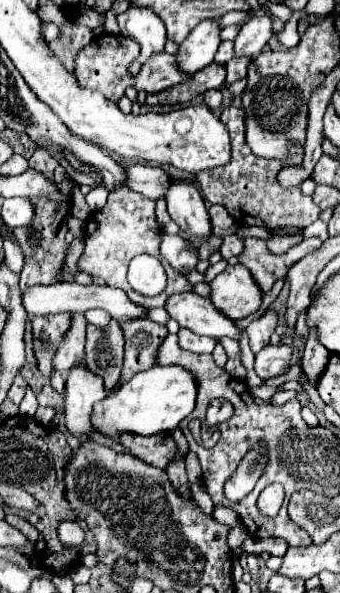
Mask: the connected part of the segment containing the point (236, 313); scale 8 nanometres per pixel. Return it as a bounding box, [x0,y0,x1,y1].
[209,265,263,321]

